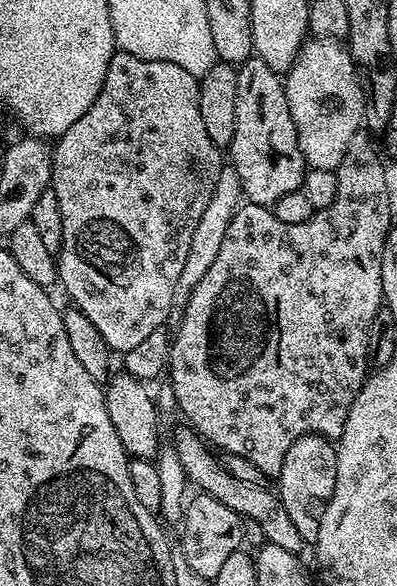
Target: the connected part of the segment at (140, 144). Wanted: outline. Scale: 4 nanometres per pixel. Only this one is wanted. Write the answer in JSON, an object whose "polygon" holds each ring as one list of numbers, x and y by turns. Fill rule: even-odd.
{"polygon":[[115,50,96,101,92,101,88,113,84,113,84,117,80,117,80,121,76,121,72,129,58,136,52,150,52,186,56,193,56,201,60,201,60,217,64,225,62,248,56,257,60,287,70,294,69,302,82,311,84,317,88,317,88,321,96,325,96,329,100,329,100,337,104,337,111,352,131,351,134,346,140,345,140,341,144,341,144,337,148,337,148,333,163,326,167,322,165,319,172,314,174,286,180,278,184,261,187,260,188,247,192,245,192,233,197,229,201,214,208,206,224,166,223,152,214,144,212,137,208,137,208,129,204,129,204,117,200,117,198,79,192,73,188,73,188,69,180,69,180,65,172,65,168,61,148,61,127,51]]}

